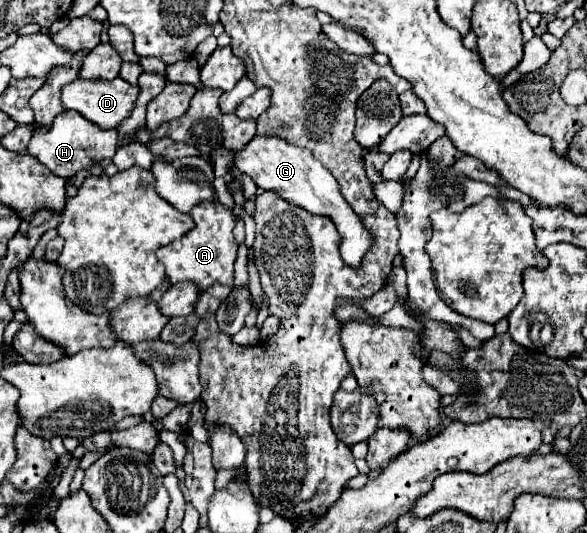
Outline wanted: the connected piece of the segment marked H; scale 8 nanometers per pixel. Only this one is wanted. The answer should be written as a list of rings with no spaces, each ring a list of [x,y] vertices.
[[[65,110],[55,118],[51,130],[33,132],[33,138],[27,146],[27,154],[35,156],[43,166],[47,166],[55,176],[71,178],[75,172],[85,170],[99,160],[113,158],[117,150],[117,130],[101,130],[99,126],[87,122],[79,112]]]

